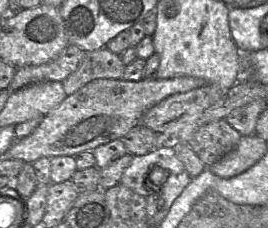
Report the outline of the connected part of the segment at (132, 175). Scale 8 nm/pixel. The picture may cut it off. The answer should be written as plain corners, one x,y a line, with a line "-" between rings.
153,149
145,155
133,156
130,164
124,170
120,179
120,184
128,187
137,194
147,197
149,189
147,190
148,183
152,181
152,168
164,157
164,150

